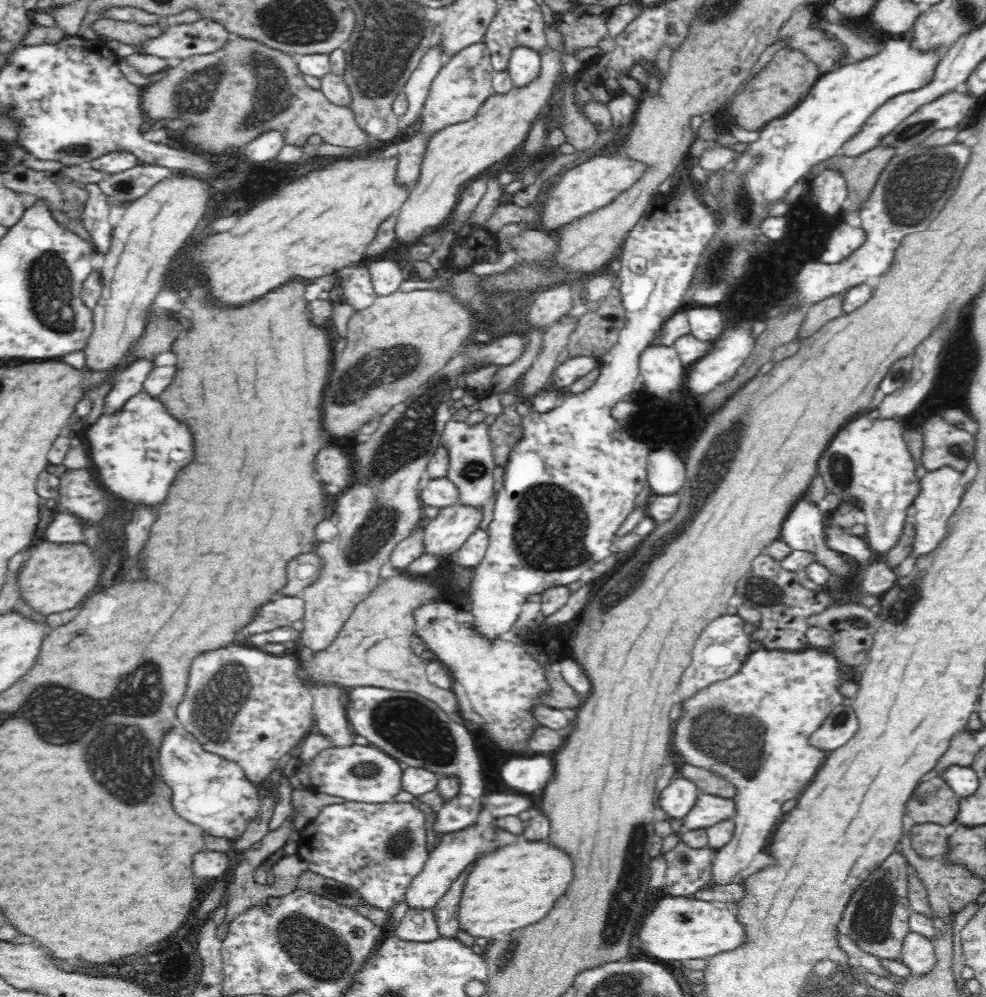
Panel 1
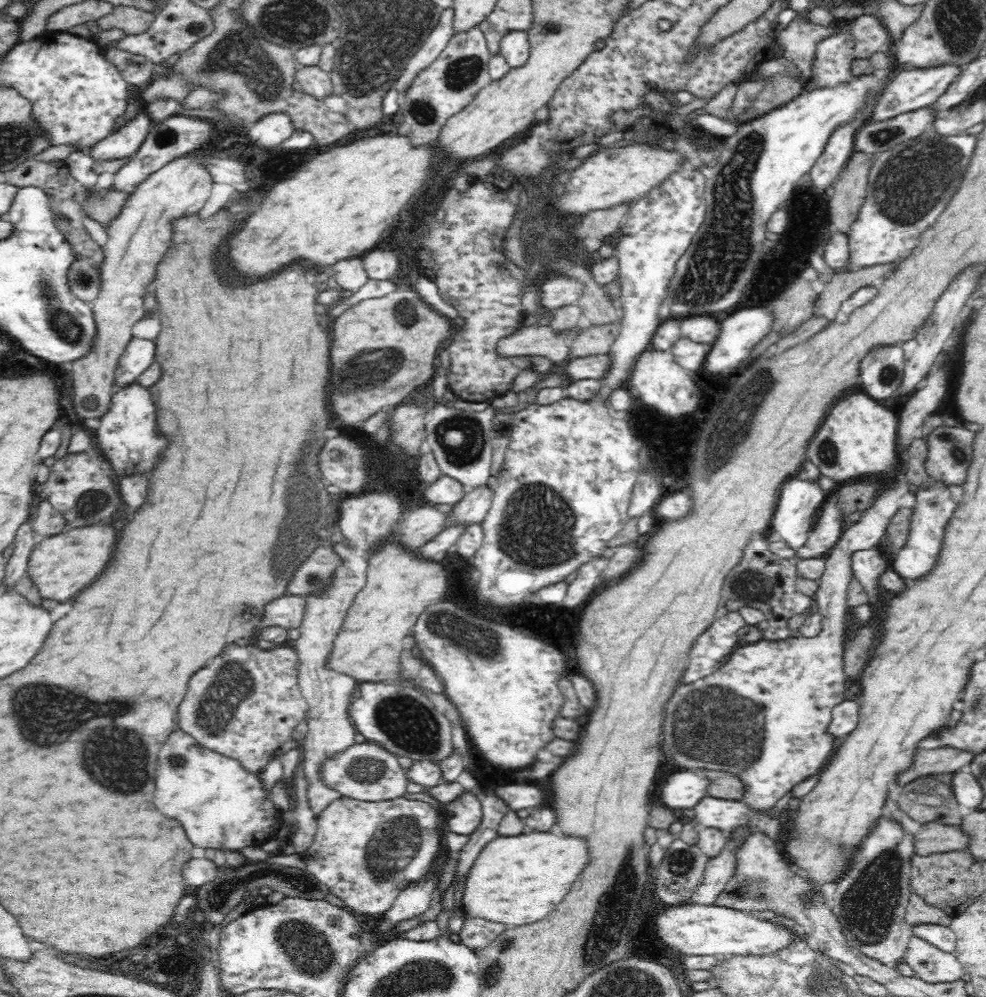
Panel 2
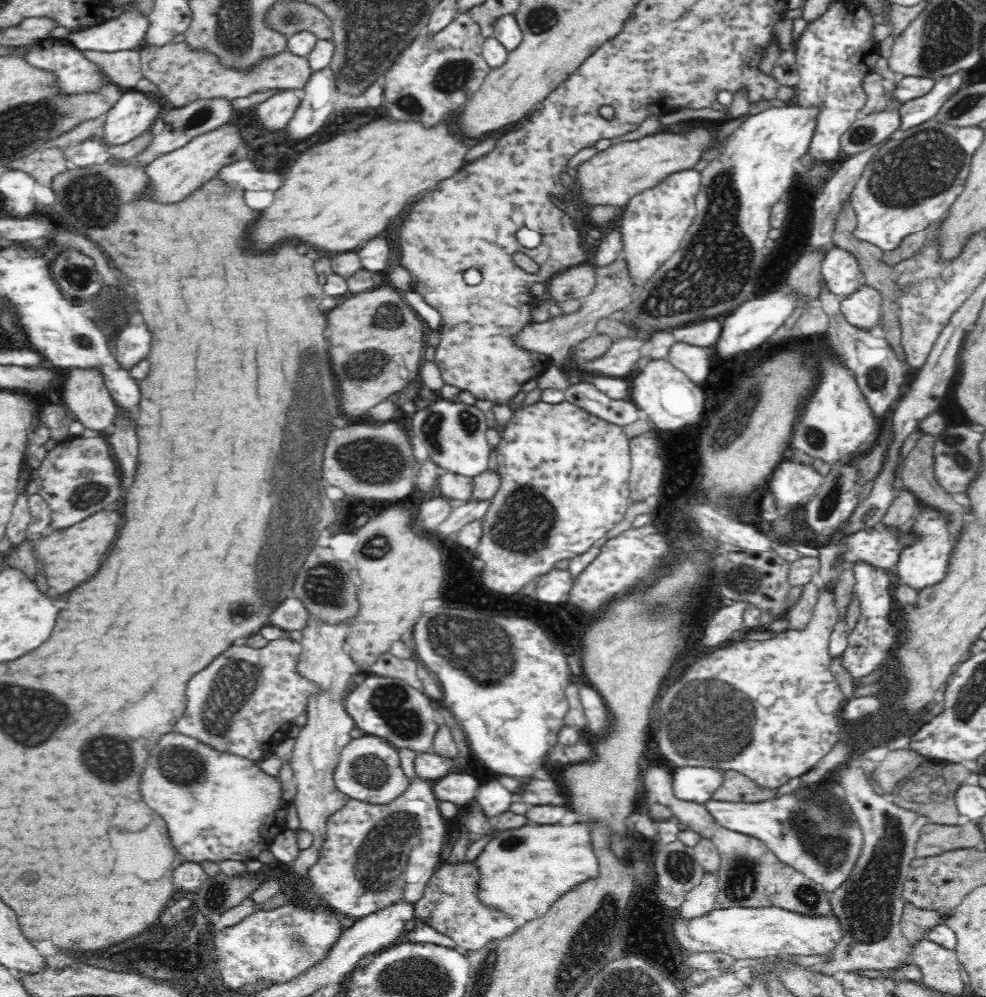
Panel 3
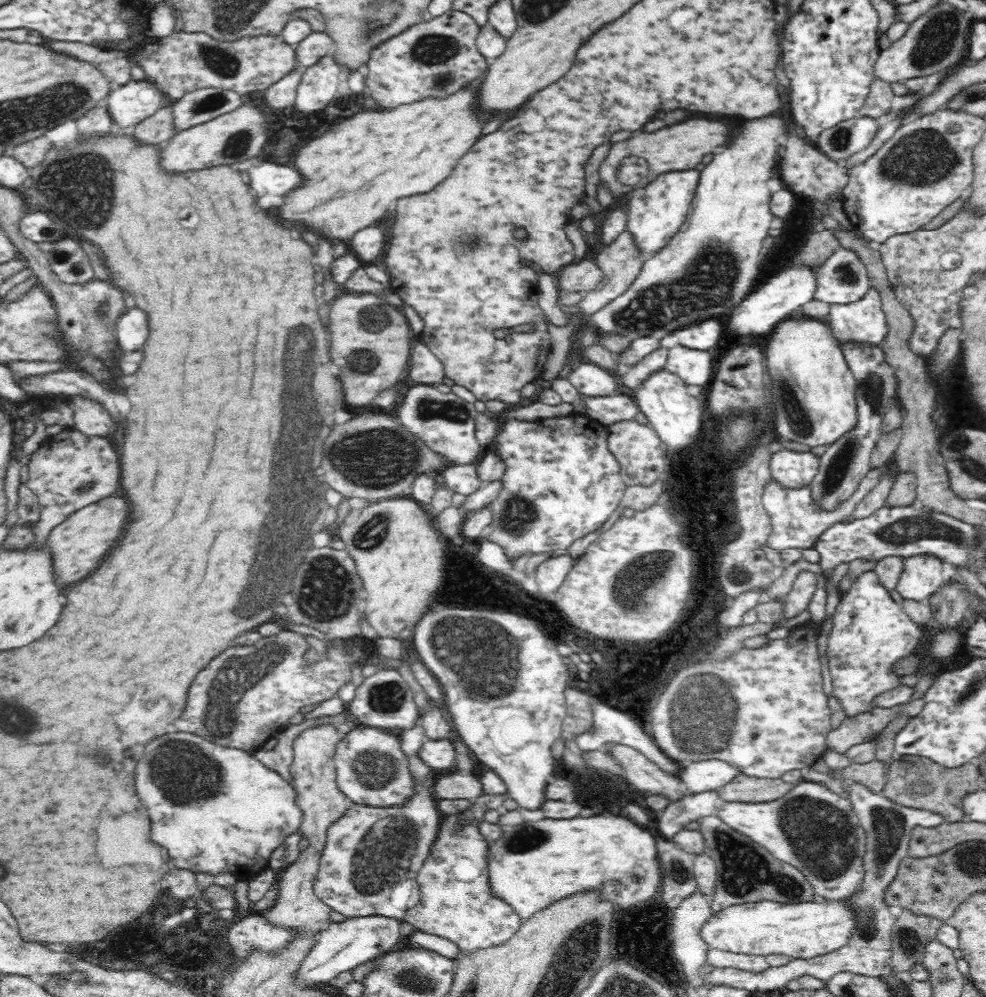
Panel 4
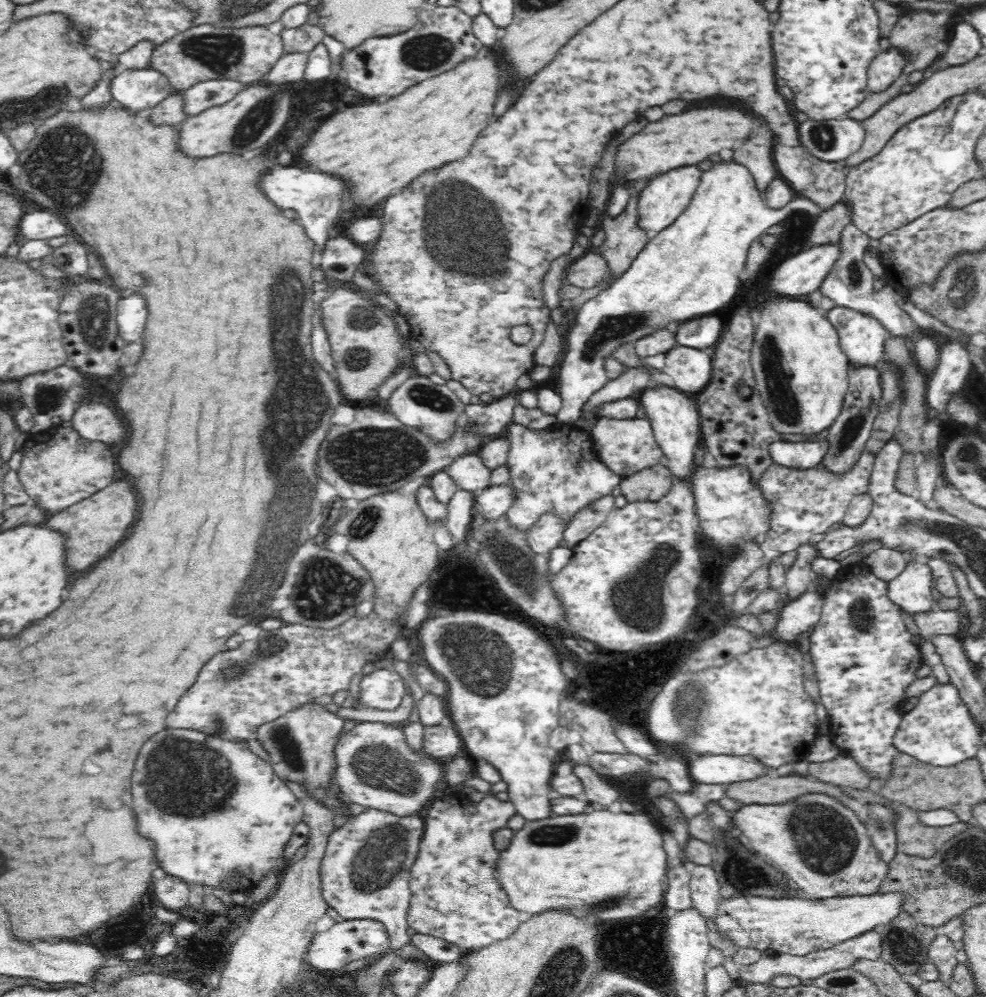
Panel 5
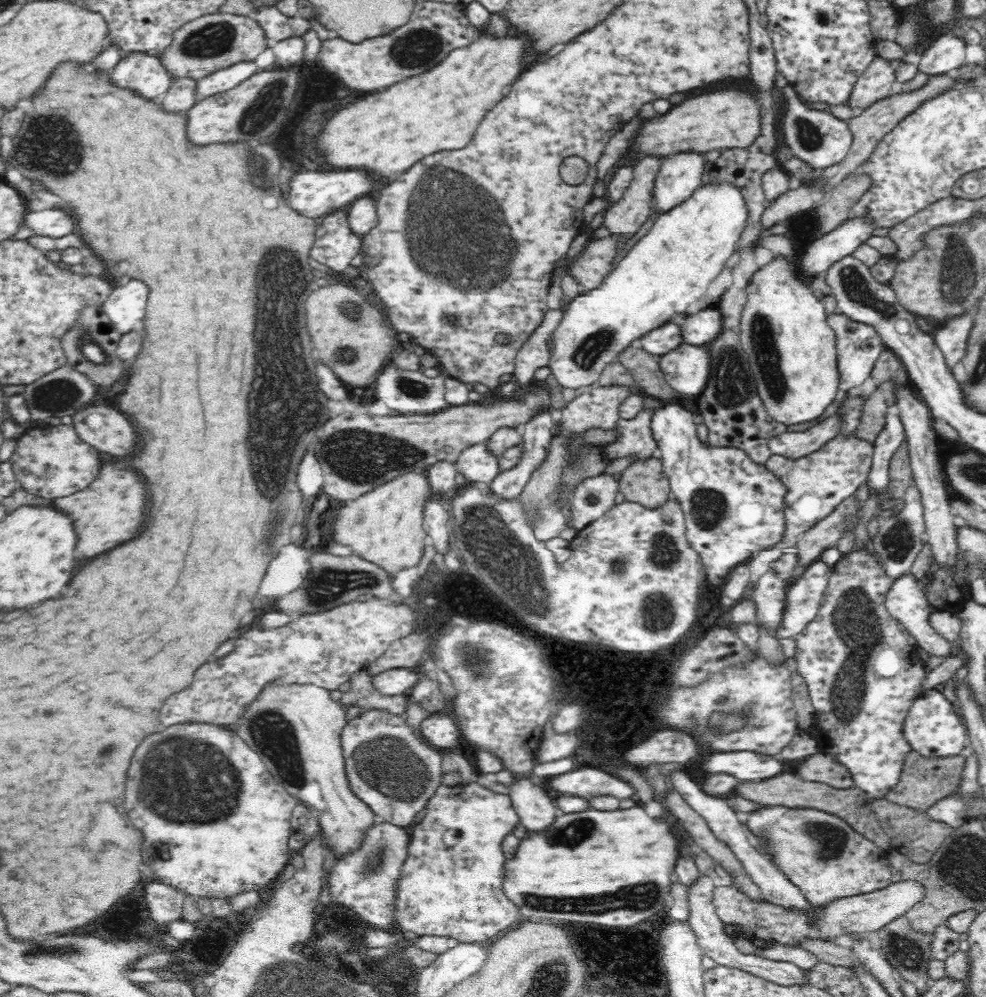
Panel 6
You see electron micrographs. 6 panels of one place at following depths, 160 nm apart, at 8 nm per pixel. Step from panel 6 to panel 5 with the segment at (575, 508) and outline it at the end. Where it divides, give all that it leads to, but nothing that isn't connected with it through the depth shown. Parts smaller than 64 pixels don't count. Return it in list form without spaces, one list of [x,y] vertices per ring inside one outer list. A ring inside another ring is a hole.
[[[610,494],[579,510],[563,531],[565,547],[572,549],[577,543],[588,538],[588,535],[592,534],[592,531],[605,521],[607,514],[615,508],[614,500],[615,494]]]

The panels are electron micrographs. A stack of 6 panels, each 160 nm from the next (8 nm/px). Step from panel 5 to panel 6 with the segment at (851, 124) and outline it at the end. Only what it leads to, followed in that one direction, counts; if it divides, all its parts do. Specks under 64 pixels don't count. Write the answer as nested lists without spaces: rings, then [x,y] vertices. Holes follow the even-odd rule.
[[[790,84],[782,87],[782,92],[786,101],[786,114],[782,122],[784,138],[781,142],[786,146],[786,152],[820,170],[841,161],[848,154],[853,140],[848,123],[826,110],[810,109]]]

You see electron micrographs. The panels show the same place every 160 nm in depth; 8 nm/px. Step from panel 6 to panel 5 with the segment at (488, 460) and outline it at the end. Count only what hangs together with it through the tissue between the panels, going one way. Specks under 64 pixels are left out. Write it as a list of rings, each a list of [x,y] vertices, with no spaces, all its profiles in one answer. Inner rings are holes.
[[[462,455],[456,458],[450,466],[445,468],[446,473],[454,480],[458,489],[478,494],[488,487],[492,479],[491,470],[482,463],[477,455]]]

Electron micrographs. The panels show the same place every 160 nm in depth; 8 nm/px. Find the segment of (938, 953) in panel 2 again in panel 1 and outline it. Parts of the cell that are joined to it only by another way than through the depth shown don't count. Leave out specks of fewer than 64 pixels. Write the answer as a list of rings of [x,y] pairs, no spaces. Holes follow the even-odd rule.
[[[910,931],[906,935],[898,960],[908,966],[913,975],[928,974],[936,964],[933,941]]]

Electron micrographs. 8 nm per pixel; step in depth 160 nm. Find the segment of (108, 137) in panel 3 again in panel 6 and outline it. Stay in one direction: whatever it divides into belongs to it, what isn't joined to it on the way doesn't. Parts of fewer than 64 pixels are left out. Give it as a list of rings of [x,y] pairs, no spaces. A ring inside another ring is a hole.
[[[145,52],[125,53],[123,59],[112,70],[112,82],[117,87],[127,87],[141,98],[154,99],[164,94],[172,86],[173,76],[166,71],[159,56]]]

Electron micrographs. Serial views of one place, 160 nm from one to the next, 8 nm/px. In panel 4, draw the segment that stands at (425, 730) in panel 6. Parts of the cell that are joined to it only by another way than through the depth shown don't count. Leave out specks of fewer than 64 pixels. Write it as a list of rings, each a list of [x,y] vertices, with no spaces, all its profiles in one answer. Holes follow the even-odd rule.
[[[455,738],[439,741],[425,739],[419,749],[418,757],[435,772],[440,770],[446,770],[446,773],[451,772],[455,766],[457,743]]]

